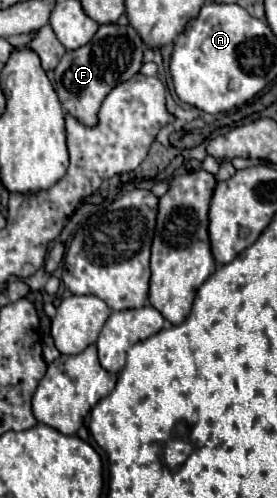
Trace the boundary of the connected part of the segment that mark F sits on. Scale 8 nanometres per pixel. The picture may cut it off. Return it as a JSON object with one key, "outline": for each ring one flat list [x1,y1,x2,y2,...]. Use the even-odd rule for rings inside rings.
{"outline":[[130,24,100,26,94,38,86,46,66,52,54,70,54,78,56,78,54,88,58,92,62,108,68,114,74,114,82,124,94,126,98,108,102,100,106,98,106,94,114,86,130,80,136,72,140,72,142,62,144,62,144,48,146,48,144,40]]}

